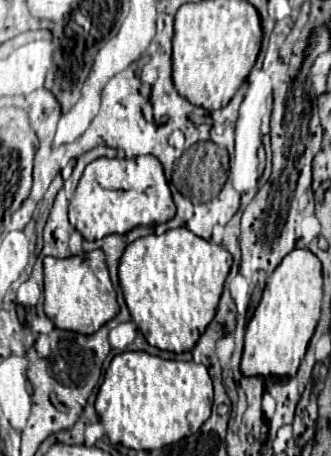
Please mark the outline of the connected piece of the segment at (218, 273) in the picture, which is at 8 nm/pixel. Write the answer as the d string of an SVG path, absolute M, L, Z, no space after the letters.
M186 228L166 230L160 236L148 234L144 238L130 242L120 258L118 276L120 276L120 286L122 286L124 300L128 304L132 322L144 334L146 342L150 346L176 352L176 354L192 350L216 314L222 286L230 272L230 266L232 266L232 254L226 248L212 244L204 238L198 238Z

